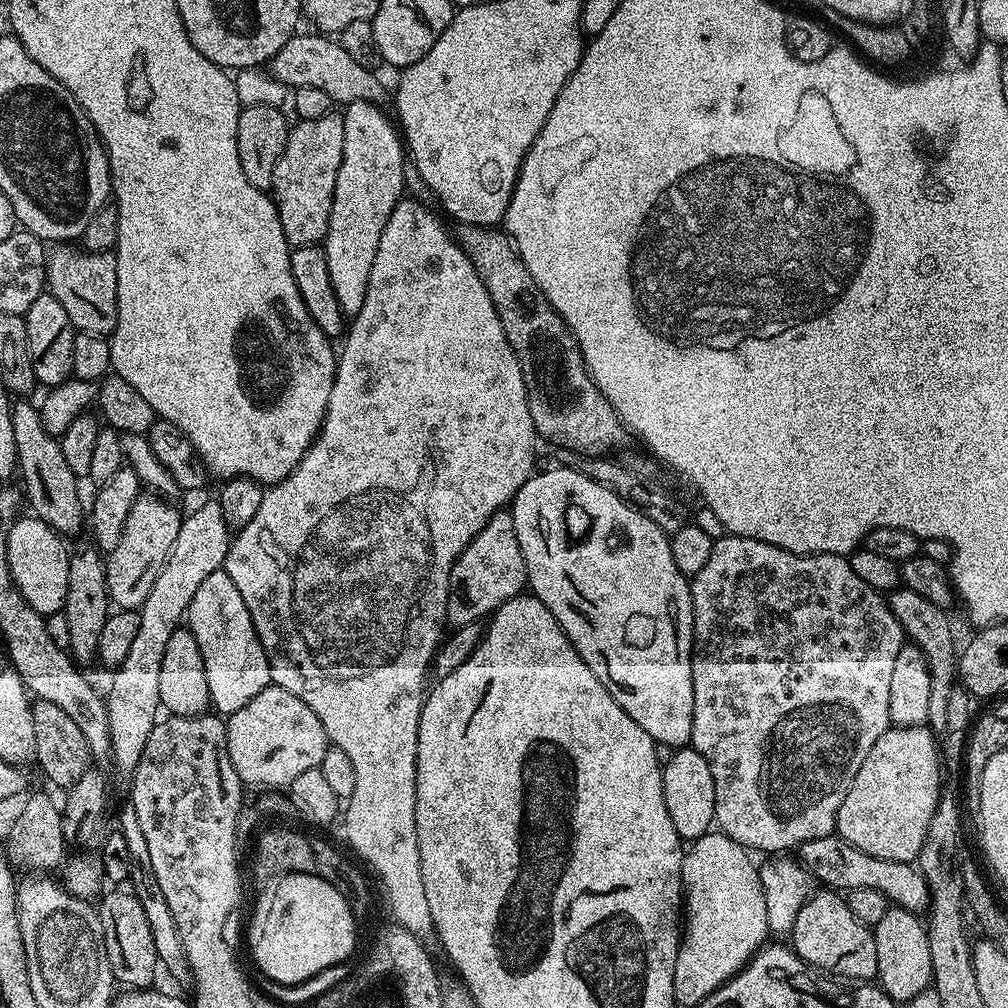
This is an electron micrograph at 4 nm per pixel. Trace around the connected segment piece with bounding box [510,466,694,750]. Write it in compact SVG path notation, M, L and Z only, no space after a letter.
M551 466L545 472L537 471L518 490L518 494L510 505L514 518L514 530L518 530L518 546L522 546L522 558L528 571L527 587L531 595L537 596L550 610L550 614L558 622L558 626L566 634L566 638L574 646L574 650L590 666L594 678L602 682L602 686L650 734L657 745L668 747L668 750L683 748L692 738L692 715L694 714L694 690L692 689L692 627L694 626L694 606L692 605L692 585L689 577L674 566L674 554L670 554L670 538L650 518L646 518L638 509L618 494L606 490L606 486L598 486L586 474L578 474L569 468Z

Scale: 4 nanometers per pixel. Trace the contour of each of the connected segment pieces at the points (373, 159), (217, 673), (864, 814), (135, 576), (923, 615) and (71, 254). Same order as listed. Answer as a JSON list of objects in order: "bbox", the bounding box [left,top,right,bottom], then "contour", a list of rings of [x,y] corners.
[{"bbox":[322,102,406,318],"contour":[[[354,102],[342,112],[342,166],[338,166],[338,182],[334,182],[334,202],[322,251],[330,284],[334,286],[334,298],[338,298],[338,306],[348,318],[356,316],[362,310],[362,302],[366,302],[378,242],[382,242],[394,206],[406,192],[406,145],[393,117],[388,117],[384,110],[378,104]]]},{"bbox":[186,570,272,717],"contour":[[[222,570],[210,574],[198,586],[186,613],[186,627],[198,642],[206,670],[208,698],[217,713],[225,717],[234,715],[272,684],[268,656],[260,645],[250,610],[246,610],[238,586]]]},{"bbox":[835,726,942,864],"contour":[[[889,726],[854,774],[846,798],[836,811],[835,835],[862,850],[862,854],[903,864],[912,864],[919,857],[930,818],[942,795],[936,740],[926,729]]]},{"bbox":[104,494,182,609],"contour":[[[156,494],[137,496],[118,546],[114,546],[114,550],[107,553],[104,577],[108,583],[109,601],[117,609],[139,609],[150,594],[150,590],[146,590],[146,586],[150,586],[150,582],[146,582],[146,576],[150,572],[160,572],[164,563],[168,561],[174,538],[178,538],[182,519],[182,512],[170,503],[172,502]]]},{"bbox":[886,586,958,697],"contour":[[[903,586],[887,593],[886,599],[888,609],[900,623],[905,637],[919,648],[926,658],[932,679],[933,697],[943,697],[953,687],[958,676],[958,644],[956,648],[956,640],[952,637],[952,624],[948,621],[949,613],[934,602],[922,598],[922,594],[914,594],[914,590]]]},{"bbox":[46,246,118,337],"contour":[[[60,246],[57,252],[47,253],[46,288],[58,302],[62,302],[62,310],[66,310],[69,325],[76,332],[94,332],[98,336],[107,337],[116,328],[118,310],[118,274],[116,273],[116,257],[112,252],[85,252],[76,246]]]}]

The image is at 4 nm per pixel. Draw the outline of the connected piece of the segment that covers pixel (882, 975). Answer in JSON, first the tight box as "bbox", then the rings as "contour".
{"bbox":[874,907,932,1002],"contour":[[[889,907],[886,914],[882,914],[882,922],[878,922],[874,929],[876,949],[878,950],[878,970],[876,980],[879,987],[890,999],[897,1002],[907,1002],[922,994],[932,984],[932,963],[930,962],[930,942],[925,921],[917,913],[907,912],[904,908]]]}

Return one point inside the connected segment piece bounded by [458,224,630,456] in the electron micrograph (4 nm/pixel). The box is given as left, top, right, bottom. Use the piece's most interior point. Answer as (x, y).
(567, 407)

